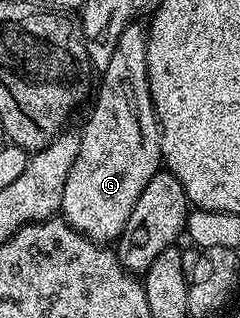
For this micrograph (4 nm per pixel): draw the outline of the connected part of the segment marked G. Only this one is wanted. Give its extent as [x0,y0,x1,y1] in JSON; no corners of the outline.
[60,22,162,242]

